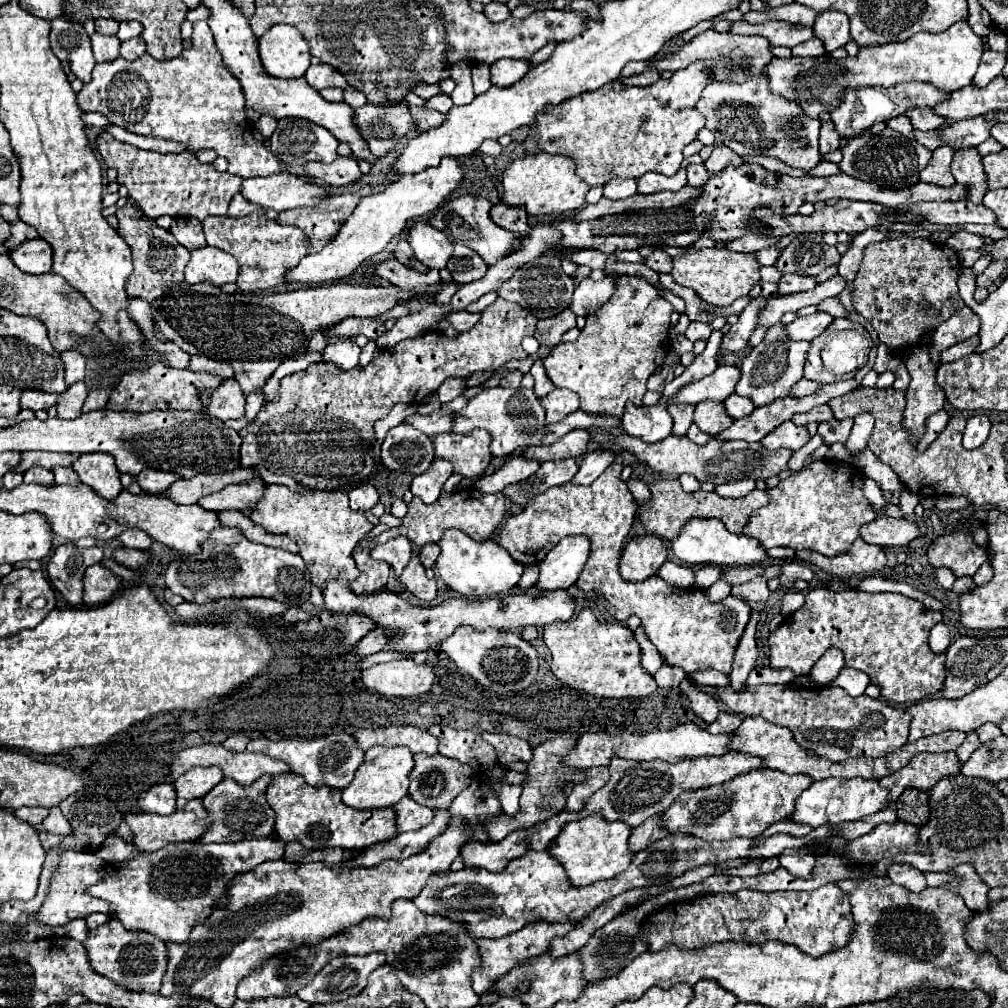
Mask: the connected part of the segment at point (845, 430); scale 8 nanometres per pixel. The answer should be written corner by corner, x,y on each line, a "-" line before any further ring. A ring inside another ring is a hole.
830,420
818,424
818,434
822,436
824,444
834,444
834,442
846,442
848,434
852,428
852,420

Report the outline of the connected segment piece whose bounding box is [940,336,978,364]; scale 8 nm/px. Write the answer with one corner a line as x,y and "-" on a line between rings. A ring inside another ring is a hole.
978,336
968,338
968,340
964,340
964,342
958,342
958,344
950,346
950,348
946,348
946,350
940,354
940,362
944,364
944,362
952,362
952,360
958,360
958,358
970,356
970,354
974,352
974,348
978,346
976,340
978,340

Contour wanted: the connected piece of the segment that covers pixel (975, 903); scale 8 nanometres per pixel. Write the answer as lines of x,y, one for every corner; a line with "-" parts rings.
960,864
950,872
926,872
928,886
948,886
952,892
960,892
964,902
972,912
988,910
988,886
976,878
976,872
970,864

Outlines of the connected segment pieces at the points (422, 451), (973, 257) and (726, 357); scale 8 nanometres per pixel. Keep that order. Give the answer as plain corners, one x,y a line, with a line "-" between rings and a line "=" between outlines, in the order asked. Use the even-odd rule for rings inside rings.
408,424
392,428
382,442
382,464
390,470
420,474
432,462
432,442
=
962,250
962,252
958,252
958,256
960,256
960,262
964,268
972,268
974,262
982,256
982,252
980,250
=
746,346
744,350
740,350
740,354
722,354
722,356
716,356
716,362
718,364
730,364
730,366
738,366
738,362
742,362
742,358
746,354
750,354
754,350
754,346

